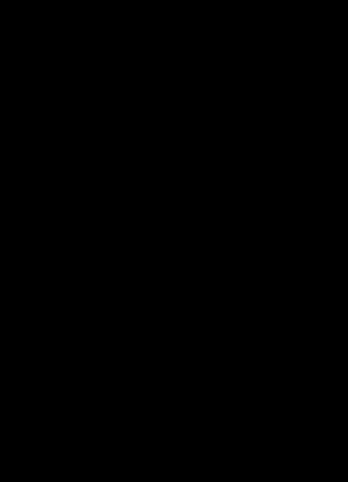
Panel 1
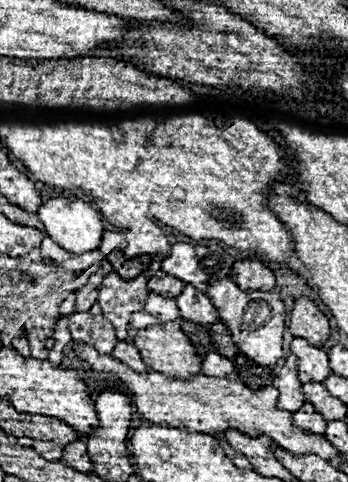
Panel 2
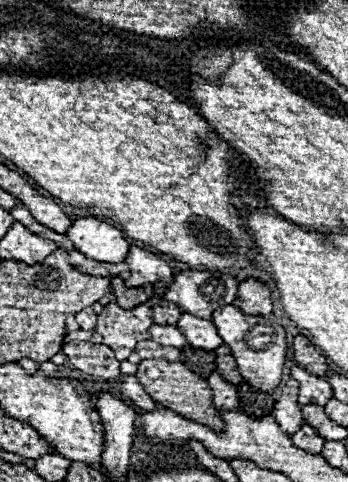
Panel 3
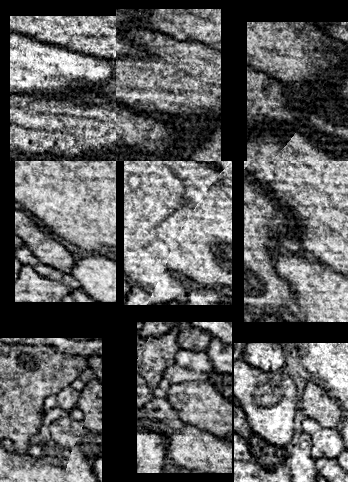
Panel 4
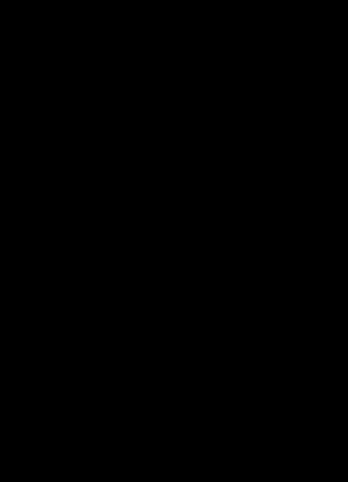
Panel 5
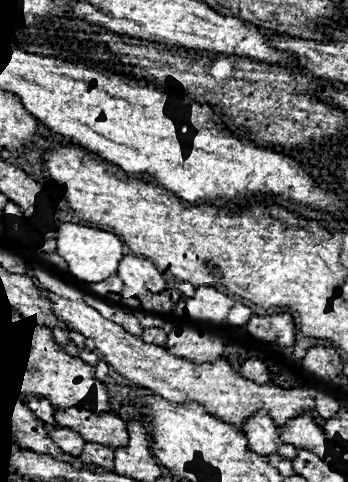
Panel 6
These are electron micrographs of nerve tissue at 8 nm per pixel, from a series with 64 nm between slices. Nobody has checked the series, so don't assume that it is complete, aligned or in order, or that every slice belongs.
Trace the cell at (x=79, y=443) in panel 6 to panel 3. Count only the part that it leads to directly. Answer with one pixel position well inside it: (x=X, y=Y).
(x=54, y=468)

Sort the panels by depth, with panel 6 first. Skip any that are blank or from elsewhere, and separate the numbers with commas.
6, 2, 4, 3

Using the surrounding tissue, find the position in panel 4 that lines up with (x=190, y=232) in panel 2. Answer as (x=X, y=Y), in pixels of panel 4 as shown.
(x=204, y=278)

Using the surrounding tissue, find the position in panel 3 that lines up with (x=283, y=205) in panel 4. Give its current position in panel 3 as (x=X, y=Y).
(x=266, y=172)

